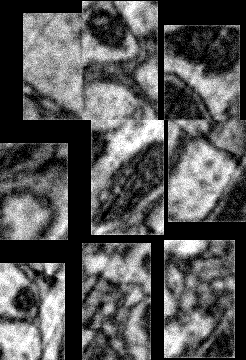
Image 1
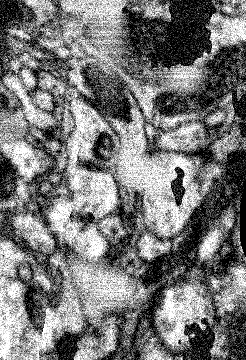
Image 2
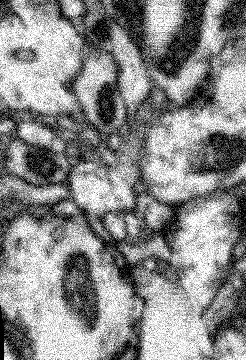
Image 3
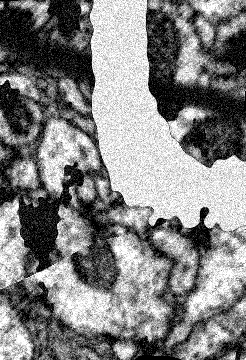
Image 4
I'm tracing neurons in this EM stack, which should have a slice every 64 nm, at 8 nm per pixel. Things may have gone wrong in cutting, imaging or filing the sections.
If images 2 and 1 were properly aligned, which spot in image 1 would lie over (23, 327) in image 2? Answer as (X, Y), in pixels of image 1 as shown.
(78, 70)

